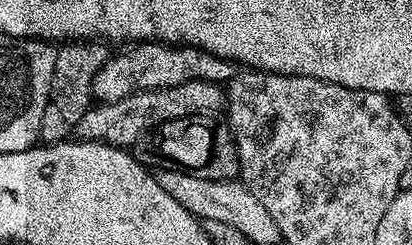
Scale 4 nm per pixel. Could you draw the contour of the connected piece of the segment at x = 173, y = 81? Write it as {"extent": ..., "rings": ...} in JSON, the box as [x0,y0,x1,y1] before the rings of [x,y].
{"extent":[92,42,237,104],"rings":[[[139,42],[128,52],[120,56],[112,55],[97,70],[97,78],[93,78],[92,97],[100,104],[121,102],[121,98],[129,98],[145,90],[157,90],[169,86],[181,86],[181,82],[213,82],[226,85],[235,79],[237,65],[233,60],[226,60],[217,54],[209,54],[204,48],[194,48],[188,44],[161,44],[158,42]]]}

